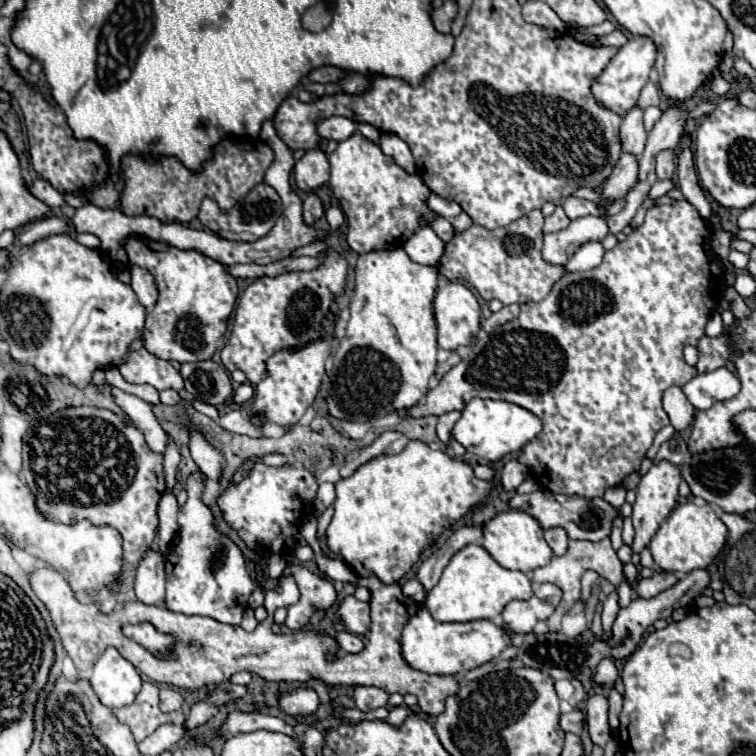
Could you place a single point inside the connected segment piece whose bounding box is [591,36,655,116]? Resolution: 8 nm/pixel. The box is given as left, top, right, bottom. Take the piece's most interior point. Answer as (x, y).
(617, 87)

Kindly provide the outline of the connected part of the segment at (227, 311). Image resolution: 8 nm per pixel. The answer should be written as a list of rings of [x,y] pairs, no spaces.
[[[129,236],[125,250],[129,262],[147,268],[159,288],[159,300],[145,322],[143,346],[151,354],[179,364],[211,360],[237,302],[237,280],[225,272],[221,262],[195,250],[179,250],[141,236]]]

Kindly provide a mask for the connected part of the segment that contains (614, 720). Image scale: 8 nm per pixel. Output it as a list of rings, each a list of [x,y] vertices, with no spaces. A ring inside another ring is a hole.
[[[611,688],[609,690],[609,724],[611,728],[617,728],[619,726],[619,712],[621,712],[621,694]]]

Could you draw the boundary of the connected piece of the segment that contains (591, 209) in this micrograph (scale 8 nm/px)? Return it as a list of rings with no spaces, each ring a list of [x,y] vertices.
[[[569,196],[563,204],[563,210],[565,214],[575,220],[575,218],[581,218],[581,216],[589,216],[589,214],[599,214],[599,208],[595,202],[589,202],[589,200],[581,200],[581,198],[573,198]]]

